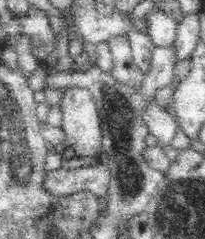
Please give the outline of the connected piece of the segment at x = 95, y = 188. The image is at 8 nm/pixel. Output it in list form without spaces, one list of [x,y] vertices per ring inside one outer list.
[[[104,165],[81,167],[76,170],[57,169],[46,172],[43,190],[51,196],[71,196],[79,191],[92,192],[96,197],[110,200],[109,170]]]

